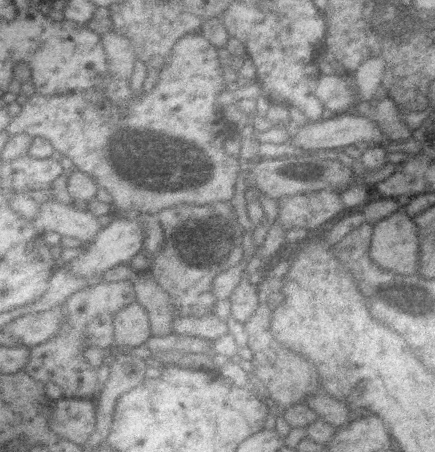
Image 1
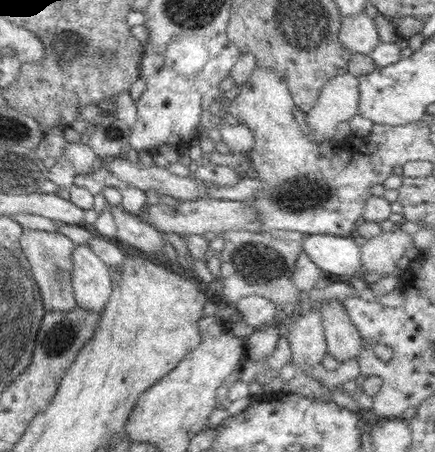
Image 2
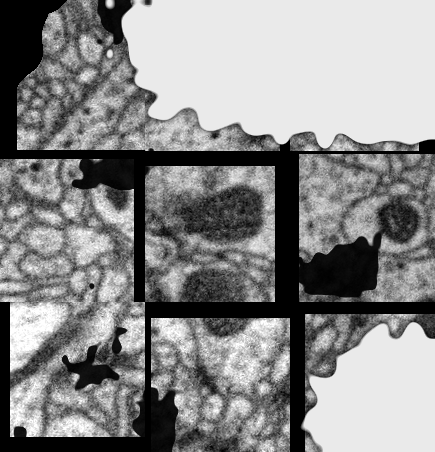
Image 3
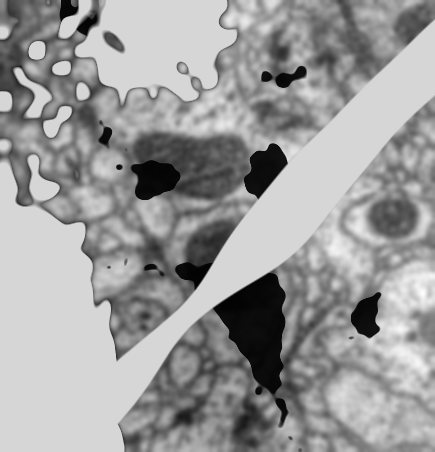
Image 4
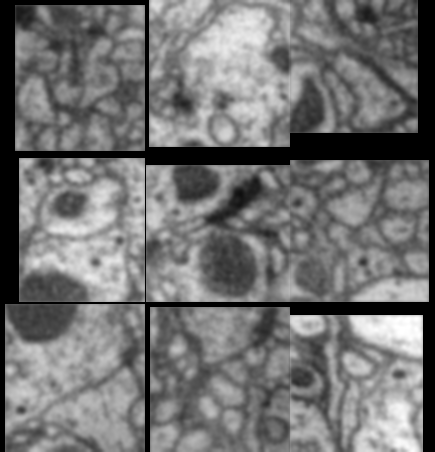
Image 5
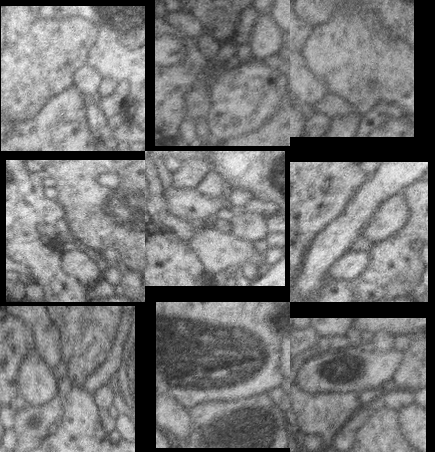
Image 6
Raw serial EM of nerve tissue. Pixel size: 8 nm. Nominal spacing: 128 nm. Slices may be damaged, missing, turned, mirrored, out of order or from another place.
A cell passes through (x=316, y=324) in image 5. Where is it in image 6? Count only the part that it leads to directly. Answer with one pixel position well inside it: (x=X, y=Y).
(x=391, y=218)

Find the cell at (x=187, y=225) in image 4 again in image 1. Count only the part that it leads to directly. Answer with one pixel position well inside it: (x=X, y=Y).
(x=203, y=243)

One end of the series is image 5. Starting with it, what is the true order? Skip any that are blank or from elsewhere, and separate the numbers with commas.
5, 3, 4, 6, 1, 2

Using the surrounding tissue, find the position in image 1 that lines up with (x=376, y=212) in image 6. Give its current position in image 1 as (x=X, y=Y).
(x=50, y=313)

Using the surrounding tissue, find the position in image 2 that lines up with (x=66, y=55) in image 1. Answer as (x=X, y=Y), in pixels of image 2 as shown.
(x=393, y=92)

